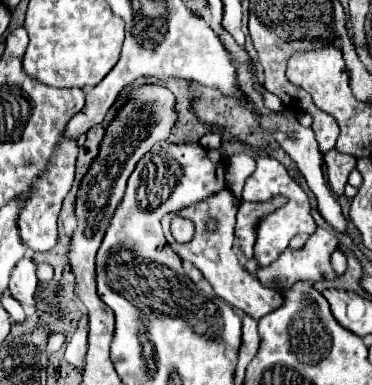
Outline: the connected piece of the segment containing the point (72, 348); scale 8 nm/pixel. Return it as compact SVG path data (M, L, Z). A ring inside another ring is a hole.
M86 316L82 318L82 324L78 326L78 330L74 332L72 340L66 344L66 352L64 352L64 358L72 364L72 366L82 366L82 360L84 360L84 354L86 354L86 340L88 336L88 328L86 328Z

